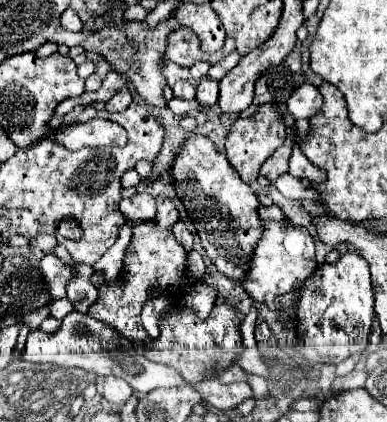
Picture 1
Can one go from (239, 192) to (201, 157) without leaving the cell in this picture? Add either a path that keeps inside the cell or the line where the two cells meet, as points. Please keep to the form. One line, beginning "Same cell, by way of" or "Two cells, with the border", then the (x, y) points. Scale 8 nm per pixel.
Same cell, by way of (219, 164)

